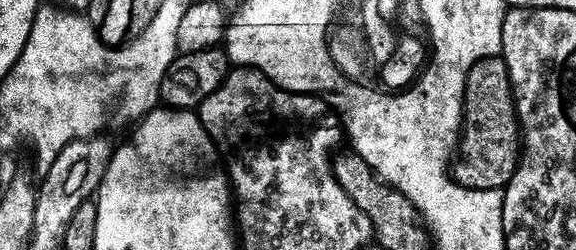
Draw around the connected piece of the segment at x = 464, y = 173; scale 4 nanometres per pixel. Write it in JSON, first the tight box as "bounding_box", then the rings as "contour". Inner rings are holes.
{"bounding_box":[453,57,521,191],"contour":[[[502,57],[472,62],[467,68],[467,90],[463,92],[463,125],[459,132],[457,150],[453,156],[453,178],[469,191],[497,191],[507,186],[513,177],[521,154],[519,118],[515,115],[515,99],[511,96],[511,82],[507,80],[507,66]]]}

